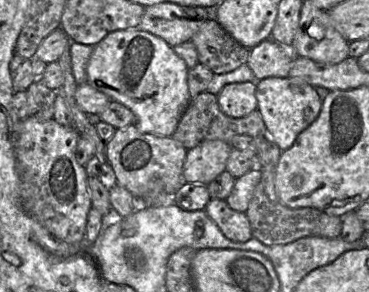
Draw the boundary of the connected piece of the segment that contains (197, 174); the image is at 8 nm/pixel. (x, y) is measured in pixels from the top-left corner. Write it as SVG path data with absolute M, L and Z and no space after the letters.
M221 140L204 141L187 151L183 181L208 185L226 170L232 147Z

